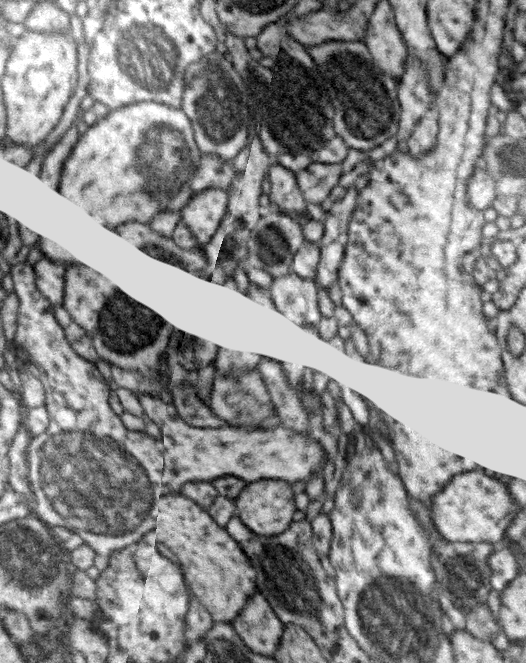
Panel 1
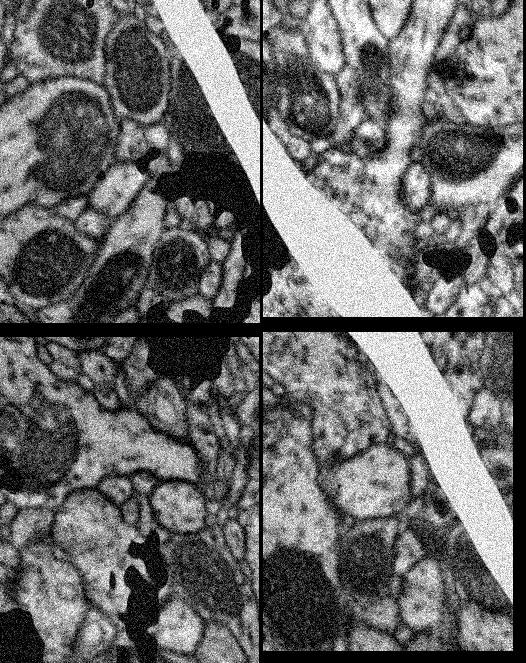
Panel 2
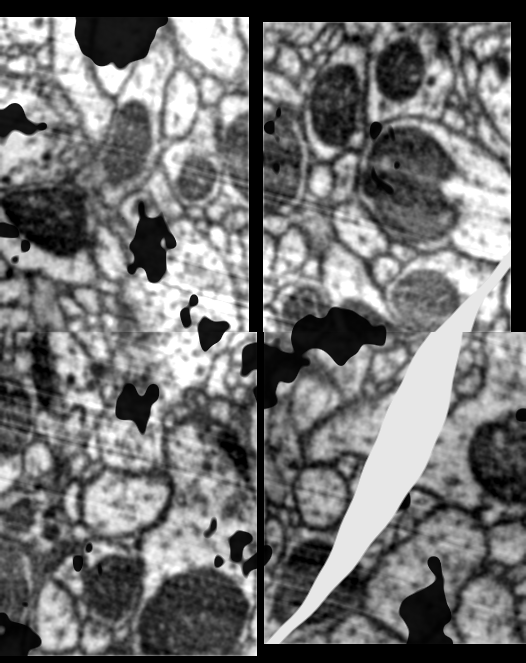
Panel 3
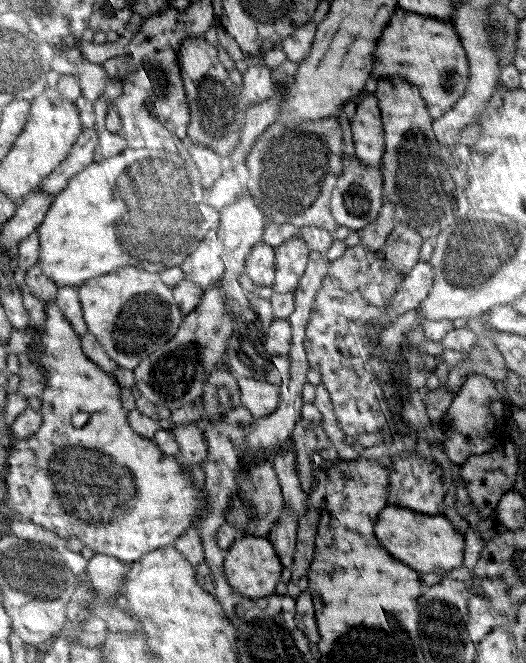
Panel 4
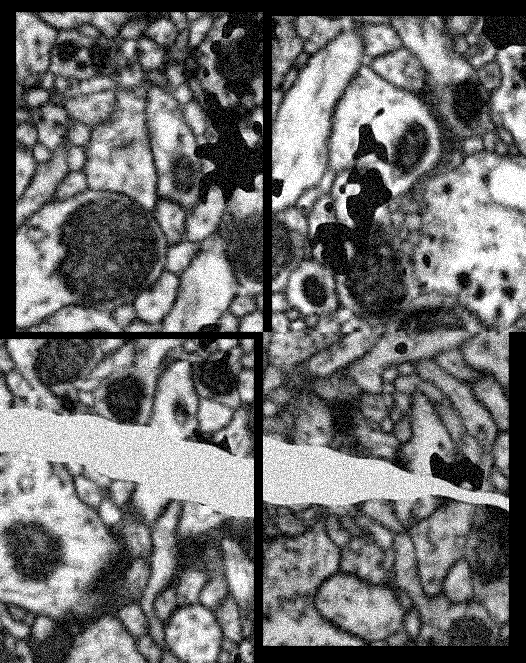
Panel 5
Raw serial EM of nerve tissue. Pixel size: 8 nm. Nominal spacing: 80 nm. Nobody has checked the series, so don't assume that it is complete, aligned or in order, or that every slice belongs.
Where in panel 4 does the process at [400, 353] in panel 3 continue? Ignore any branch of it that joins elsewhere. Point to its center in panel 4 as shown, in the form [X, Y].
[192, 451]

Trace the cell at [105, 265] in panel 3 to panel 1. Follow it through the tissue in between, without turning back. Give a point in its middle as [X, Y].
[481, 189]

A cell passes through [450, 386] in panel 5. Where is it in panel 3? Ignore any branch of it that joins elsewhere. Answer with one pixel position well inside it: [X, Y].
[2, 324]

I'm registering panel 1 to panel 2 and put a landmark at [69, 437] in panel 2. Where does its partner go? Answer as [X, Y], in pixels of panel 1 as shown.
[140, 486]

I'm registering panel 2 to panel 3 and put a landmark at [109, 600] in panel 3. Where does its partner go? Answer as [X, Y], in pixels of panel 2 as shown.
[371, 582]

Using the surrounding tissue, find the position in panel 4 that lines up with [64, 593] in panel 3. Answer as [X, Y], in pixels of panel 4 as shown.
[484, 635]

